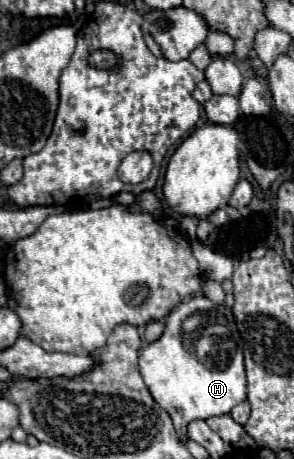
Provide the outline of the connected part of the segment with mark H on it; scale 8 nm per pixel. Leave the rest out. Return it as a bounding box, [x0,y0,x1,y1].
[139,296,247,440]

